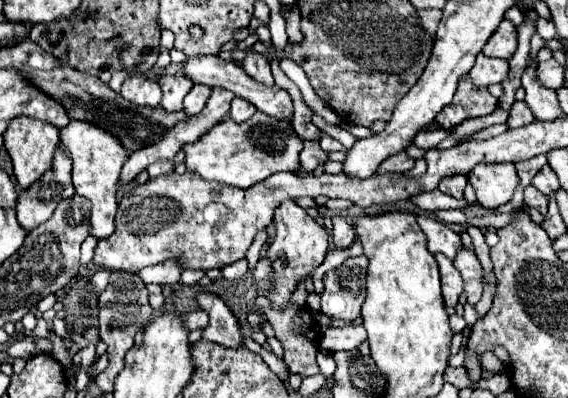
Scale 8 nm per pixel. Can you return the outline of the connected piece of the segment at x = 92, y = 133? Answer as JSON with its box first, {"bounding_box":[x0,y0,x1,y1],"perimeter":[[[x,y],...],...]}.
{"bounding_box":[59,120,127,238],"perimeter":[[[71,120],[69,126],[61,128],[61,140],[59,148],[67,152],[73,160],[73,186],[75,192],[83,198],[87,198],[93,204],[93,222],[91,222],[91,234],[97,238],[109,236],[113,228],[113,218],[117,210],[117,188],[119,188],[119,170],[125,162],[127,150],[119,144],[115,136],[109,132],[89,124]]]}

